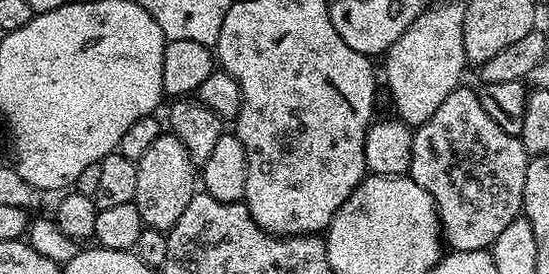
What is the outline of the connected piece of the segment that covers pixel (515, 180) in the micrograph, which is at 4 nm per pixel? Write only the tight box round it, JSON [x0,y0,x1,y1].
[408,84,531,251]

